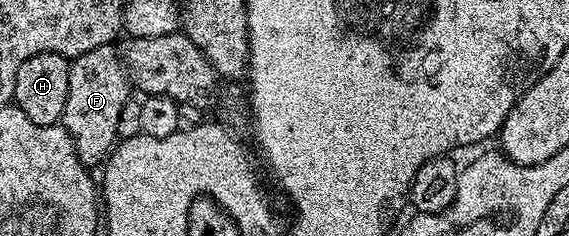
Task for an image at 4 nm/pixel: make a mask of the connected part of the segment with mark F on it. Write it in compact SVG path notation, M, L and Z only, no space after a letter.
M110 44L91 48L91 52L83 52L69 63L67 108L60 125L71 136L78 160L90 168L100 167L113 153L118 141L119 112L123 112L123 108L131 101L131 79L122 55L115 47Z

